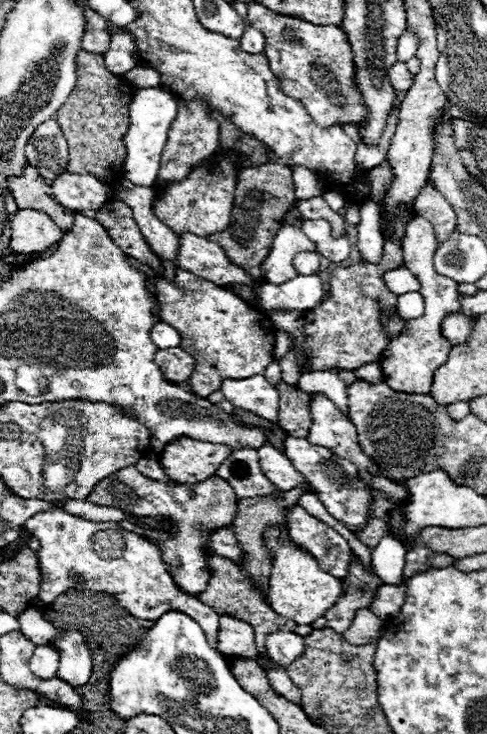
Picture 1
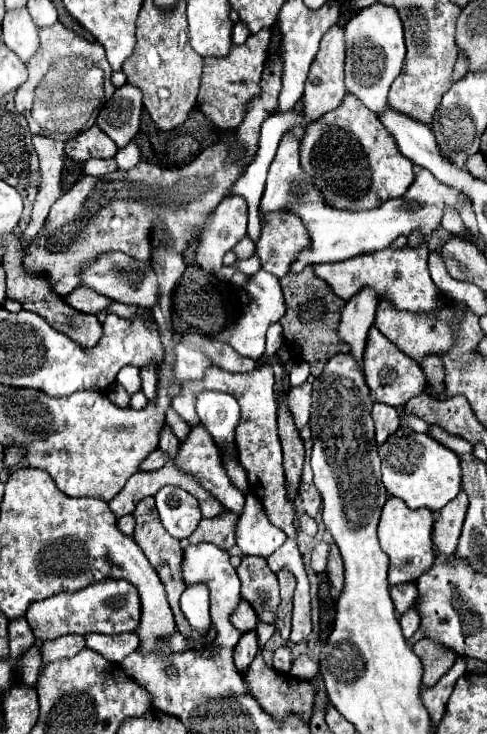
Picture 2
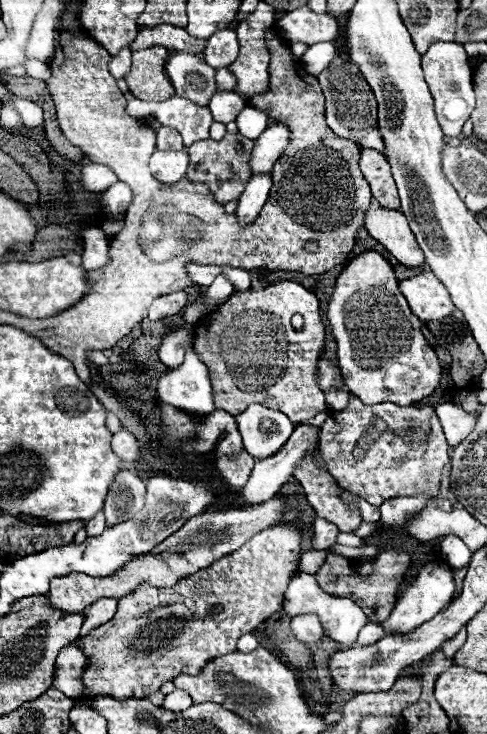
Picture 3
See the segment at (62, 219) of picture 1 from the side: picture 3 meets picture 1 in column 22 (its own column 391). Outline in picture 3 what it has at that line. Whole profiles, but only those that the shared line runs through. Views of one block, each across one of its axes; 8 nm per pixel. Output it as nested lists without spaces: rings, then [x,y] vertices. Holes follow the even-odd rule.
[[[364,148],[360,168],[366,182],[370,184],[374,200],[386,208],[400,208],[400,198],[396,192],[396,182],[392,178],[388,160],[380,152]]]

